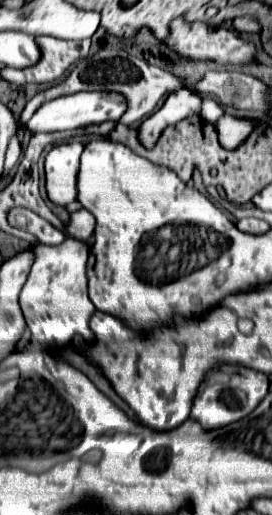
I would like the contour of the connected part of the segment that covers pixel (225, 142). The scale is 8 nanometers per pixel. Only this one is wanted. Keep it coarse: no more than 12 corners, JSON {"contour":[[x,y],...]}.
{"contour":[[225,113],[217,123],[219,141],[235,149],[251,131],[251,119]]}

